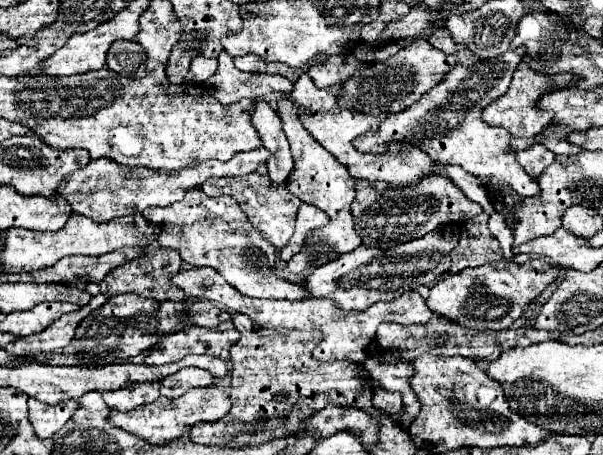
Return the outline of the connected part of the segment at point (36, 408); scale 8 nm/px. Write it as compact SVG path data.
M29 399L29 419L39 419L39 425L35 425L35 435L39 439L51 439L71 419L77 407L77 401L65 403L63 407L47 407L45 403Z

